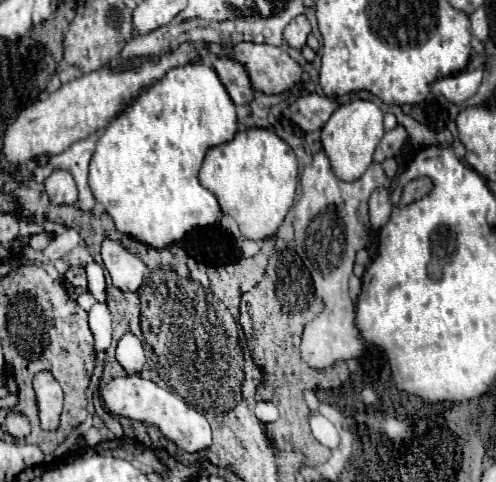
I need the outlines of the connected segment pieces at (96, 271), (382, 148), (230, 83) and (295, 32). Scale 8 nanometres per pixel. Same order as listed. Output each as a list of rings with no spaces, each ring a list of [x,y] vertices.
[[[88,262],[86,266],[86,276],[88,276],[88,288],[90,294],[98,302],[106,302],[106,284],[104,284],[104,270],[96,262]]]
[[[398,124],[394,130],[388,130],[384,134],[384,138],[380,140],[376,152],[374,152],[374,160],[376,162],[384,162],[390,156],[398,156],[398,152],[406,144],[406,140],[408,140],[408,134],[406,134],[402,124]]]
[[[216,58],[212,62],[212,68],[216,68],[216,74],[220,76],[220,82],[228,90],[234,104],[238,104],[238,96],[242,96],[244,102],[252,100],[252,86],[248,80],[248,74],[242,64],[230,60],[230,58]]]
[[[304,14],[296,16],[284,30],[284,40],[292,46],[292,48],[302,48],[306,44],[306,38],[310,34],[310,22],[306,20]]]

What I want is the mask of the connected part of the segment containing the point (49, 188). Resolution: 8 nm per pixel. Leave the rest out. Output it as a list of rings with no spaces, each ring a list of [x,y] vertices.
[[[56,170],[46,182],[44,182],[46,194],[52,204],[76,204],[78,190],[72,180],[72,176],[64,170]]]

